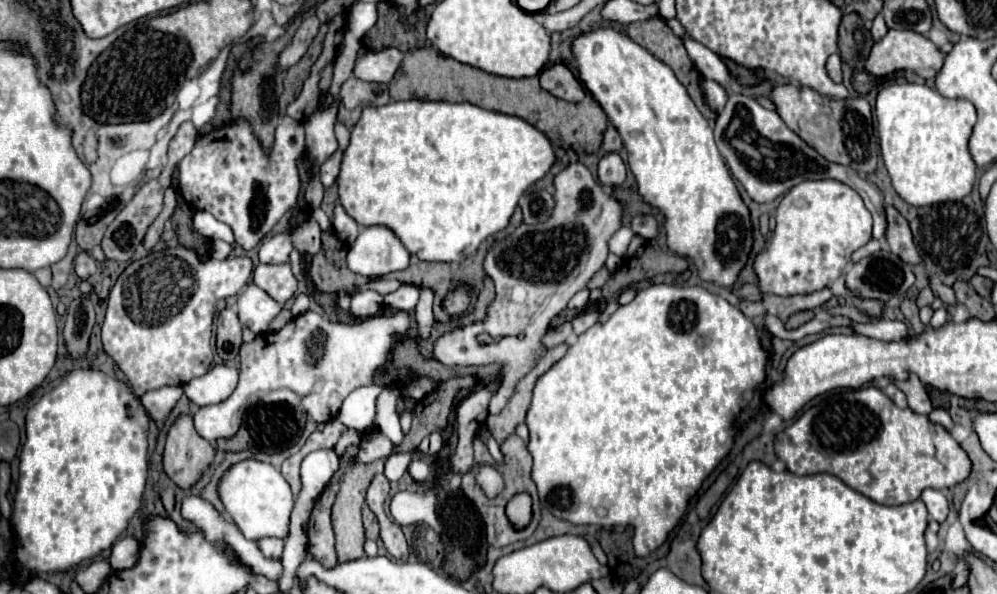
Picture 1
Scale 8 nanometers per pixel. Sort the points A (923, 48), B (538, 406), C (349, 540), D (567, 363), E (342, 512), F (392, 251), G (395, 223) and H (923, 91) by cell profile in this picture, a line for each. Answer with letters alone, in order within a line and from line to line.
A
B D
C E
F
G
H

